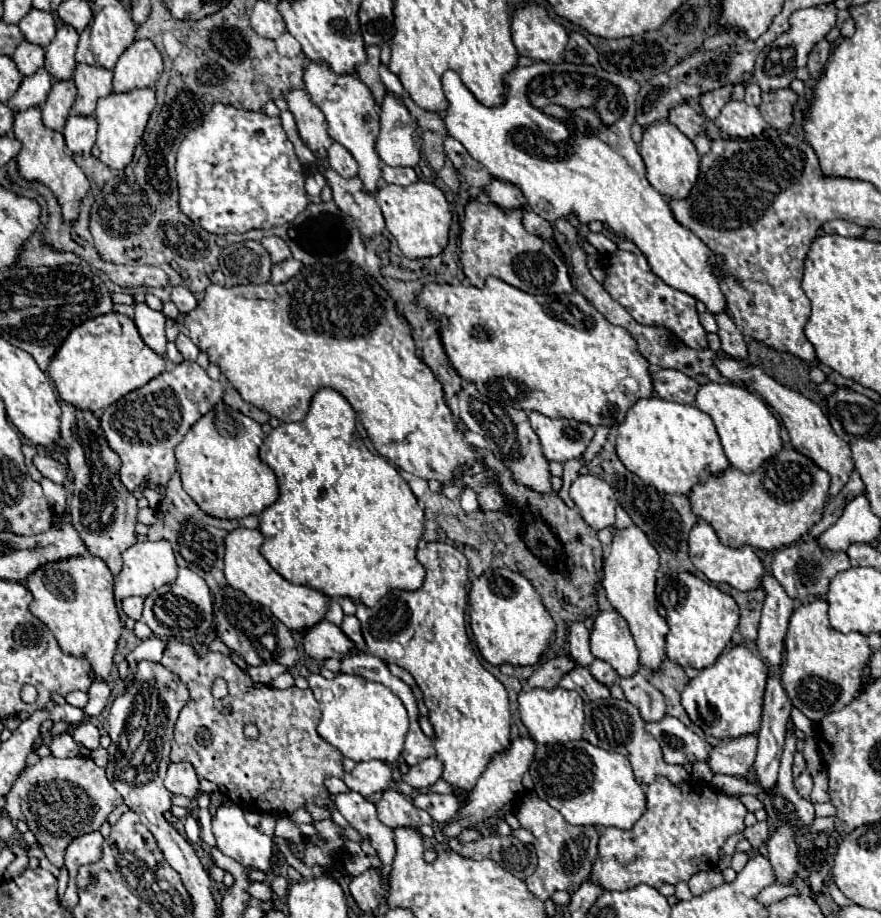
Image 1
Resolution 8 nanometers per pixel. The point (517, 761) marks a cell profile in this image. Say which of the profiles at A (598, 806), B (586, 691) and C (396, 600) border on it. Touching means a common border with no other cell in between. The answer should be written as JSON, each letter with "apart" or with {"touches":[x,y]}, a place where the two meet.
{"A":{"touches":[533,758]},"B":"apart","C":{"touches":[488,764]}}

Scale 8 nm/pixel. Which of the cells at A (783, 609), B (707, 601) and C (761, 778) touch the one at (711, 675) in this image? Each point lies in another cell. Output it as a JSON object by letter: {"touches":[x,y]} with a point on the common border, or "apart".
{"A":{"touches":[763,660]},"B":{"touches":[716,658]},"C":{"touches":[762,703]}}

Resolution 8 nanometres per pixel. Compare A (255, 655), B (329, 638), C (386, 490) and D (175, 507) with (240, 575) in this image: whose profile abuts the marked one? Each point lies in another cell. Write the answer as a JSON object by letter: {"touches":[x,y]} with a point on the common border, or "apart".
{"A":{"touches":[265,606]},"B":{"touches":[312,627]},"C":{"touches":[282,575]},"D":{"touches":[224,552]}}

